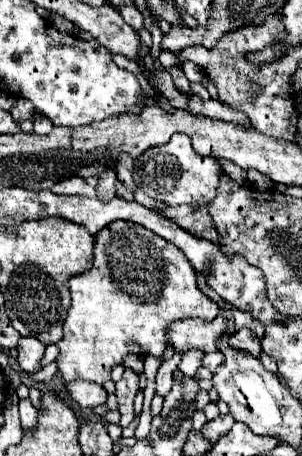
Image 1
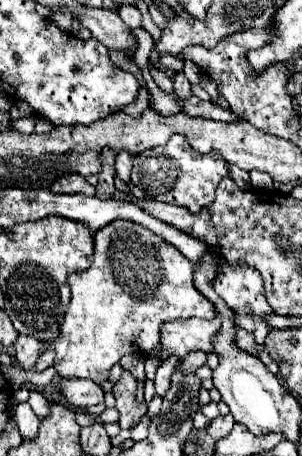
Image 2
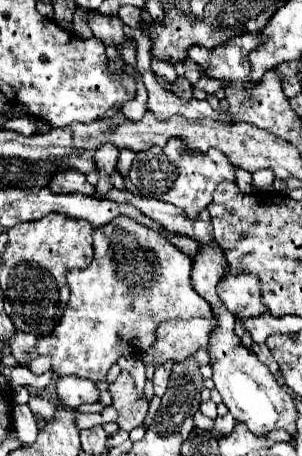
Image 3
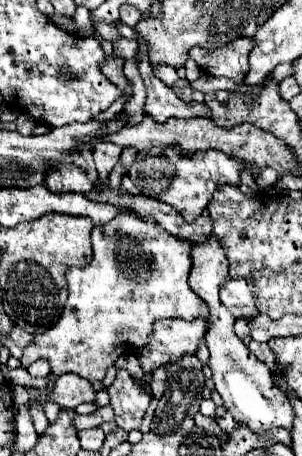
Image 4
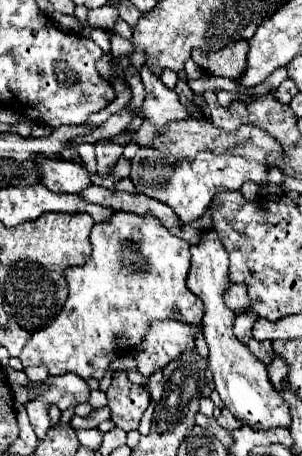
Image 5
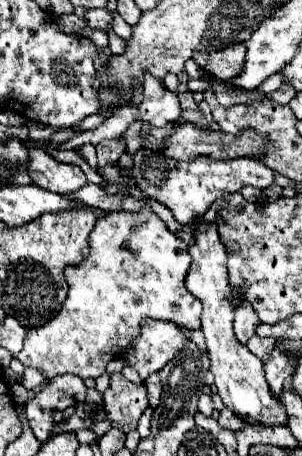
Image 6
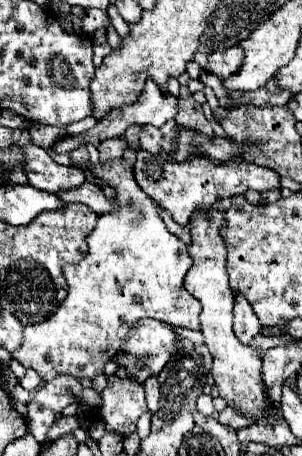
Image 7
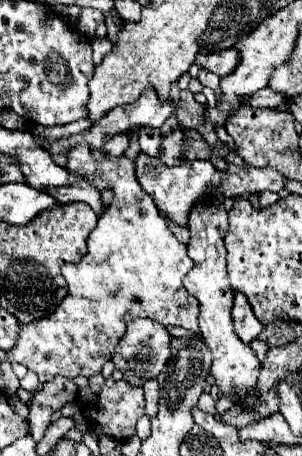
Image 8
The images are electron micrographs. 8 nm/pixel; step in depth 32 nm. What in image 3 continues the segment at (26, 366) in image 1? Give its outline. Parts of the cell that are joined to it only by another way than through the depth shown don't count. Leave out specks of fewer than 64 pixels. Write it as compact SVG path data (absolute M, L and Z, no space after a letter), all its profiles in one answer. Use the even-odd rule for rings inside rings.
M16 332L10 348L12 348L12 356L14 356L20 364L24 364L24 362L34 354L34 350L36 350L36 336L24 334L24 332Z

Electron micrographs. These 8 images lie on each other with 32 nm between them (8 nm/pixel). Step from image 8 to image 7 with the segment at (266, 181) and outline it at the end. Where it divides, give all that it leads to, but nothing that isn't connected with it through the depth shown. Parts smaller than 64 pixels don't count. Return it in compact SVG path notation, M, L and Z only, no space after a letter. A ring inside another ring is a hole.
M140 150L136 154L136 164L134 164L134 178L138 182L138 186L162 208L166 208L172 218L186 226L192 218L194 212L206 212L218 198L230 198L234 194L242 194L246 188L252 190L270 190L270 188L278 188L278 180L280 176L276 172L272 172L270 168L258 166L254 162L224 162L224 164L214 164L210 158L206 156L198 156L194 160L186 160L186 162L162 162L162 164L152 164L154 168L150 168L148 162L148 152Z

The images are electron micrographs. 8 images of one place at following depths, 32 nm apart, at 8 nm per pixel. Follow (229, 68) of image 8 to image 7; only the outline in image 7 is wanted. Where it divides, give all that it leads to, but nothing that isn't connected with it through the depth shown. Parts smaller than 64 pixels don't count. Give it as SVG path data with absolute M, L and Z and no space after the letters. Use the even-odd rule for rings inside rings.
M232 46L222 52L212 54L212 74L218 78L230 78L240 70L240 64L244 60L244 48L242 46Z

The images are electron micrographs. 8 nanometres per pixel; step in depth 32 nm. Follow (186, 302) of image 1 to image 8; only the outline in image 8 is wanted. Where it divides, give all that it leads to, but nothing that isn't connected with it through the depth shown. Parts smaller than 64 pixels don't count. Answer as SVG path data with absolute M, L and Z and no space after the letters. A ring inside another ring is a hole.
M78 144L68 154L68 168L72 172L80 172L84 180L88 180L98 190L112 188L114 200L112 206L98 218L98 226L88 236L88 252L78 264L68 264L62 268L62 276L68 282L68 294L60 302L60 306L52 312L52 316L38 320L36 324L20 324L20 340L12 352L8 352L8 362L20 362L26 368L34 370L40 382L48 382L54 376L96 376L102 372L110 354L106 350L116 350L118 342L126 334L128 324L134 318L152 318L164 326L182 326L198 332L198 312L200 304L194 296L186 292L182 286L184 276L192 268L192 260L186 254L186 244L178 242L178 238L168 230L164 218L160 216L154 200L140 188L134 176L134 162L120 158L102 158L98 162L92 160L88 152L88 144Z

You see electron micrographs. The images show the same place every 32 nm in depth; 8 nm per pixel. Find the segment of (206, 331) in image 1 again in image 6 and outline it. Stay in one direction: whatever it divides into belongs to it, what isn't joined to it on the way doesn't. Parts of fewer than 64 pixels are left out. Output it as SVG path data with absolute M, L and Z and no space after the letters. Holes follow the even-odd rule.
M148 320L144 324L144 332L140 332L140 340L124 352L124 358L132 362L138 374L146 380L152 372L162 370L178 352L182 352L188 344L184 328L166 320Z

